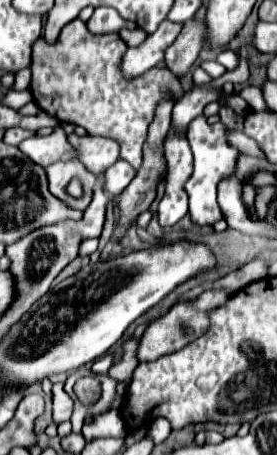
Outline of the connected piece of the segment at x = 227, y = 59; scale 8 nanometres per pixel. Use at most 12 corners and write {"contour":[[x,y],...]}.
{"contour":[[224,50],[216,56],[226,70],[234,70],[238,58],[232,50]]}

